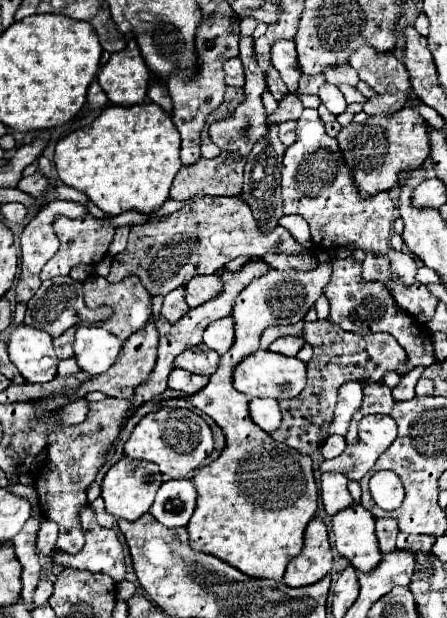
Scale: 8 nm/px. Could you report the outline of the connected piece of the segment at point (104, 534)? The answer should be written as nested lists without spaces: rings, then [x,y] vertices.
[[[89,504],[81,508],[79,522],[85,534],[85,546],[77,554],[65,554],[63,550],[59,550],[57,554],[53,554],[53,562],[59,566],[71,566],[77,570],[109,574],[115,582],[123,582],[127,564],[125,564],[123,546],[115,530],[101,528]]]

